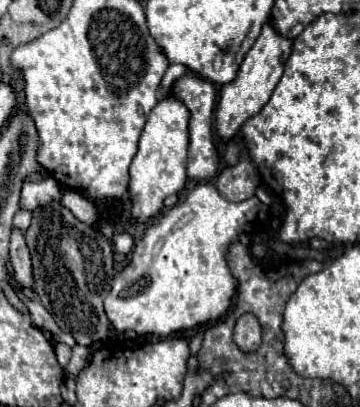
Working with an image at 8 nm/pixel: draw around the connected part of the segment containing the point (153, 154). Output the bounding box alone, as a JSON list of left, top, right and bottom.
[130,96,190,222]

